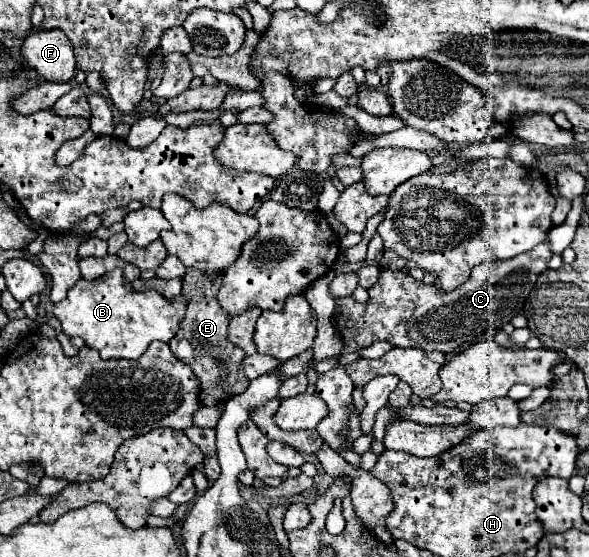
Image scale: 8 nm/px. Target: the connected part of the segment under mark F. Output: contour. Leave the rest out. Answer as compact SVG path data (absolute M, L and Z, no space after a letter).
M46 29L28 35L22 53L30 67L34 67L44 79L70 81L74 77L74 49L64 31Z

